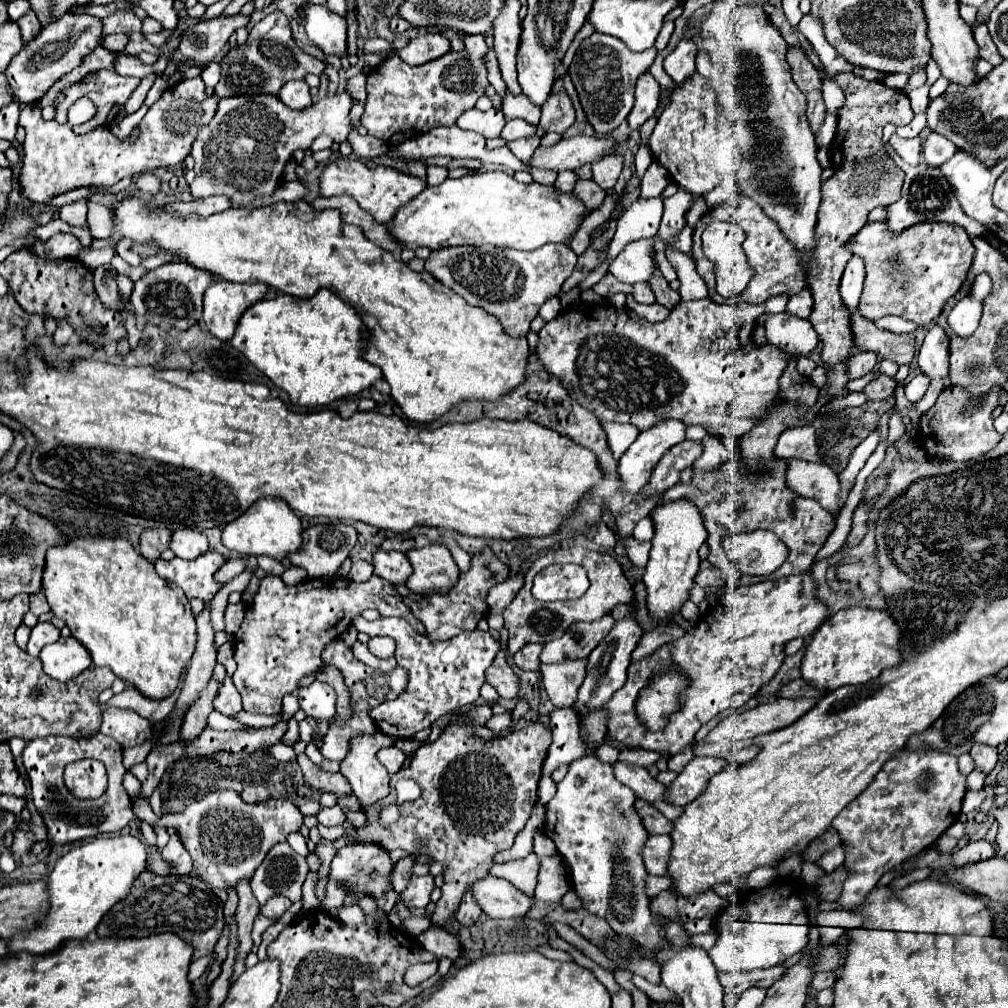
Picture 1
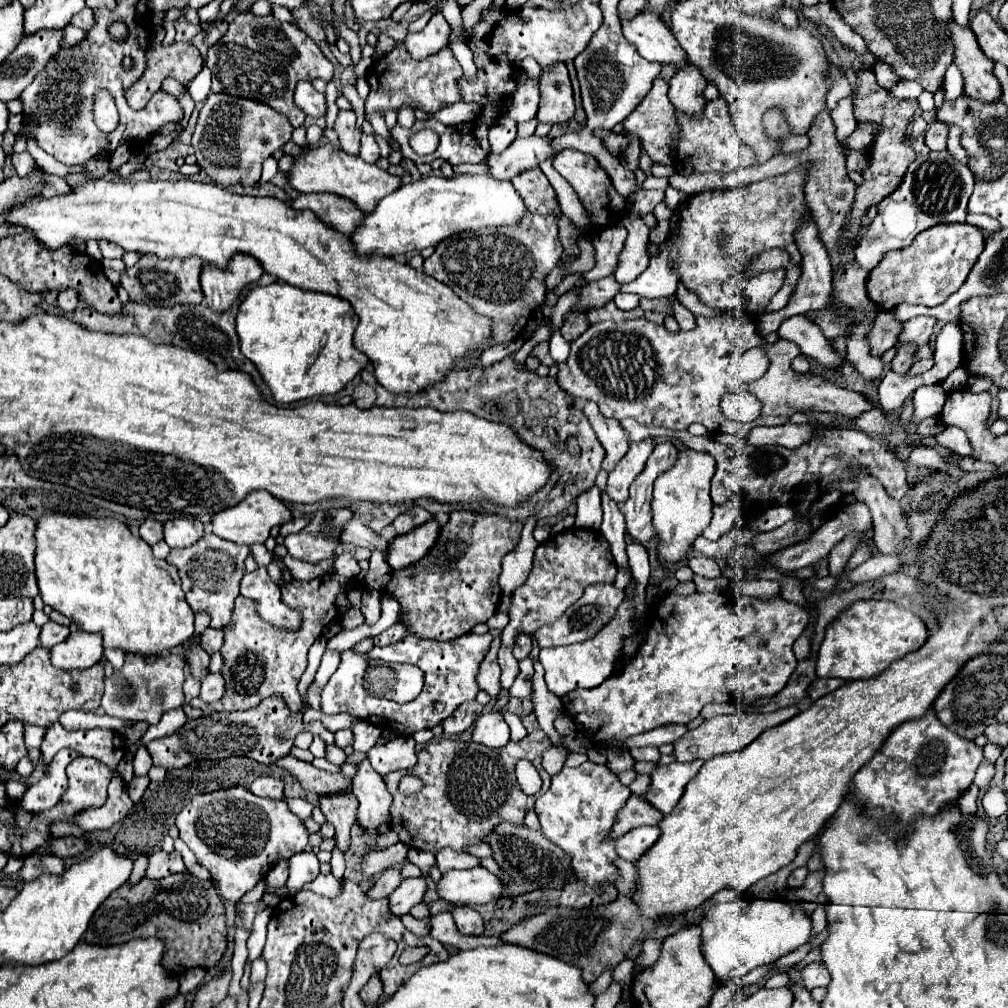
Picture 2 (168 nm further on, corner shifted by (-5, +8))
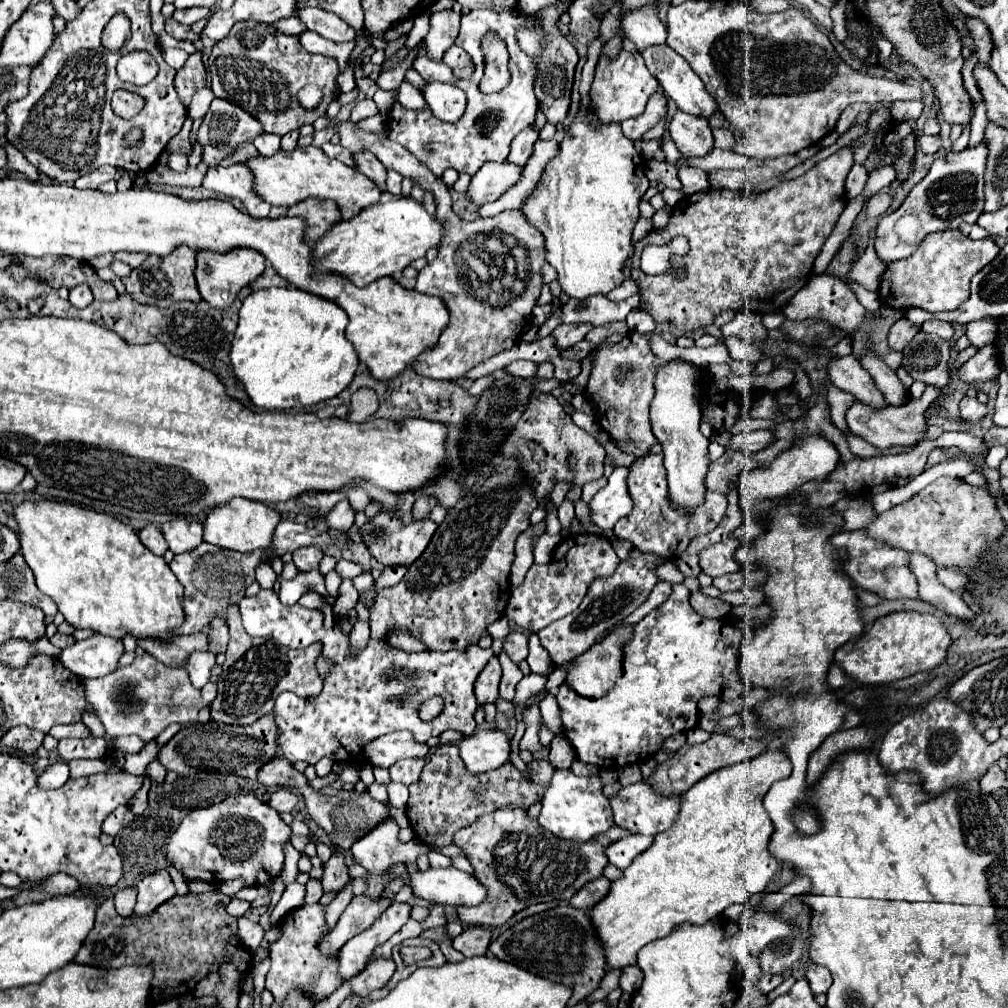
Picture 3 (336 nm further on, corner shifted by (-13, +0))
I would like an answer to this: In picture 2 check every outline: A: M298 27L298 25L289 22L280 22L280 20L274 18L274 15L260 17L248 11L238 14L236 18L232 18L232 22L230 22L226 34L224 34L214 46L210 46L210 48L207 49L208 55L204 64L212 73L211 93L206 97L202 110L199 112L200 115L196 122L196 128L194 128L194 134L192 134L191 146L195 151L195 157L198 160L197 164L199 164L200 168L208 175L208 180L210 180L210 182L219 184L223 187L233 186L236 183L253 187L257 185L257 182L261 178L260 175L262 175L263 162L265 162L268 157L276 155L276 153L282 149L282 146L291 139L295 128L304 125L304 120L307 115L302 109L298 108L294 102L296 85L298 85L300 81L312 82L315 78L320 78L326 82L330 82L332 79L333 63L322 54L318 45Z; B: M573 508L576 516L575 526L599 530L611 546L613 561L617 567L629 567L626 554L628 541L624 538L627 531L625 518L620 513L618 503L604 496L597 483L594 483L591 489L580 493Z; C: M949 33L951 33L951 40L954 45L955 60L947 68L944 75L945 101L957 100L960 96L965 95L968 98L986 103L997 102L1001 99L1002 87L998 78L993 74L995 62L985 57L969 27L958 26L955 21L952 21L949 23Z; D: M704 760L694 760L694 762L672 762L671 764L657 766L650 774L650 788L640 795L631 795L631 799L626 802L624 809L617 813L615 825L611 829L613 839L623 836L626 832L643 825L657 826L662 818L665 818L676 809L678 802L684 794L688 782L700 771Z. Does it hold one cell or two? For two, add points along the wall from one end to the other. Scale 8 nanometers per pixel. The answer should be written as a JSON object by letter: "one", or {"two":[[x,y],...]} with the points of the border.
{"A":{"two":[[211,93],[222,92],[263,102],[276,112],[281,113],[294,128]]},"B":{"two":[[603,495],[600,498],[602,518],[599,529]]},"C":{"two":[[952,64],[959,69],[963,77],[964,94]]},"D":{"two":[[640,796],[655,807],[664,817]]}}

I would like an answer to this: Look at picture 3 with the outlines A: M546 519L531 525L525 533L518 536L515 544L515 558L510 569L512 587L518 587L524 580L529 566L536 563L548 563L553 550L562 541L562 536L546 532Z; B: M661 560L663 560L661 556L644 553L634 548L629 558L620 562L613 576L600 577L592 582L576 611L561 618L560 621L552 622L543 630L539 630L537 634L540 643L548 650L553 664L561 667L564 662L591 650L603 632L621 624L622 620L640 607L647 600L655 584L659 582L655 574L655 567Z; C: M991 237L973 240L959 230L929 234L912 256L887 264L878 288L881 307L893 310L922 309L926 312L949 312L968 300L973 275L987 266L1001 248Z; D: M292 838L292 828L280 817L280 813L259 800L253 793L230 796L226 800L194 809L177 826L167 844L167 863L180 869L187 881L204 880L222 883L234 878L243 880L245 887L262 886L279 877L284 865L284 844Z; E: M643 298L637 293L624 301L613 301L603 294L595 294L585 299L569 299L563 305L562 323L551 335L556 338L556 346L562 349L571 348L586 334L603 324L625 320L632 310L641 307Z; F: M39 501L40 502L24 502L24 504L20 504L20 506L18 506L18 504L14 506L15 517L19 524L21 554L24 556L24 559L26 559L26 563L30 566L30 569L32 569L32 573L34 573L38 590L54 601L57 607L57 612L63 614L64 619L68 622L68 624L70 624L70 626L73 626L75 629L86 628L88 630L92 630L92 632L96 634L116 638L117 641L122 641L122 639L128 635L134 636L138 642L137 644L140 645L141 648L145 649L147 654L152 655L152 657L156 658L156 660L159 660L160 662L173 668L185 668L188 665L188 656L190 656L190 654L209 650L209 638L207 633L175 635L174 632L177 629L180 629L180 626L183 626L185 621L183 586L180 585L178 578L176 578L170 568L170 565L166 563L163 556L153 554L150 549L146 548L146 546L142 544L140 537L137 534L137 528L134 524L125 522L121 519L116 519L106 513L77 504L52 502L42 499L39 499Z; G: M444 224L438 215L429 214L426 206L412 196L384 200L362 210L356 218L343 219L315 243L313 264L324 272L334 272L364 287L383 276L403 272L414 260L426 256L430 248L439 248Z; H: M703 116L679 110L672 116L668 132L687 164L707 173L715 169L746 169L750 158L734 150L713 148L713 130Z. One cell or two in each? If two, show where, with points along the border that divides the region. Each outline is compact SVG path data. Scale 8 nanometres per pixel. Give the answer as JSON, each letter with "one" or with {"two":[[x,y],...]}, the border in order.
{"A":{"two":[[546,532],[542,532],[533,542],[532,552],[534,561]]},"B":"one","C":"one","D":"one","E":{"two":[[562,323],[590,321],[595,326]]},"F":{"two":[[176,636],[169,643],[152,639],[139,639],[137,641]]},"G":"one","H":{"two":[[713,149],[703,155],[687,155],[685,157]]}}

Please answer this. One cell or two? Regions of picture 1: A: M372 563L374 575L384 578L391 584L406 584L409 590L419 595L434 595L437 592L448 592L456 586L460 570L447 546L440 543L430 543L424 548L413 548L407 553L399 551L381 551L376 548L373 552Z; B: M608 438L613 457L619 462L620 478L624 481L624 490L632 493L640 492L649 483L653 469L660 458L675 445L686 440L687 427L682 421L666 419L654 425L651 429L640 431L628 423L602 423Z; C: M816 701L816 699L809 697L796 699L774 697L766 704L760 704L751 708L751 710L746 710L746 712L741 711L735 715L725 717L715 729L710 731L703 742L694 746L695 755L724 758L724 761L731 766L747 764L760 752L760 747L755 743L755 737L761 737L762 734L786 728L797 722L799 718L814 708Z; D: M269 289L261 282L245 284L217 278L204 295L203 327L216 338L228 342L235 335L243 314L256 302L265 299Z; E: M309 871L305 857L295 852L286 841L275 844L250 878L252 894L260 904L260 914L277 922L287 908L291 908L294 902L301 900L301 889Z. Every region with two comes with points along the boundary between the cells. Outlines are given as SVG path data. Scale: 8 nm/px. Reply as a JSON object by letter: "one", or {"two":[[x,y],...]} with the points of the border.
{"A":{"two":[[406,553],[405,557],[411,564],[411,572],[406,583]]},"B":{"two":[[640,431],[629,446],[618,461]]},"C":"one","D":"one","E":{"two":[[293,902],[284,895],[275,895],[260,906]]}}

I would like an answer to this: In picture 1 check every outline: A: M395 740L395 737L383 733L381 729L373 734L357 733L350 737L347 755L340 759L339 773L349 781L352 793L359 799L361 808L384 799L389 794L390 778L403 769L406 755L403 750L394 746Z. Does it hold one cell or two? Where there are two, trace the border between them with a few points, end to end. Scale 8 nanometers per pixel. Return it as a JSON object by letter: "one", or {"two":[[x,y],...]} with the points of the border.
{"A":{"two":[[393,746],[383,747],[376,754],[378,761],[391,775]]}}

